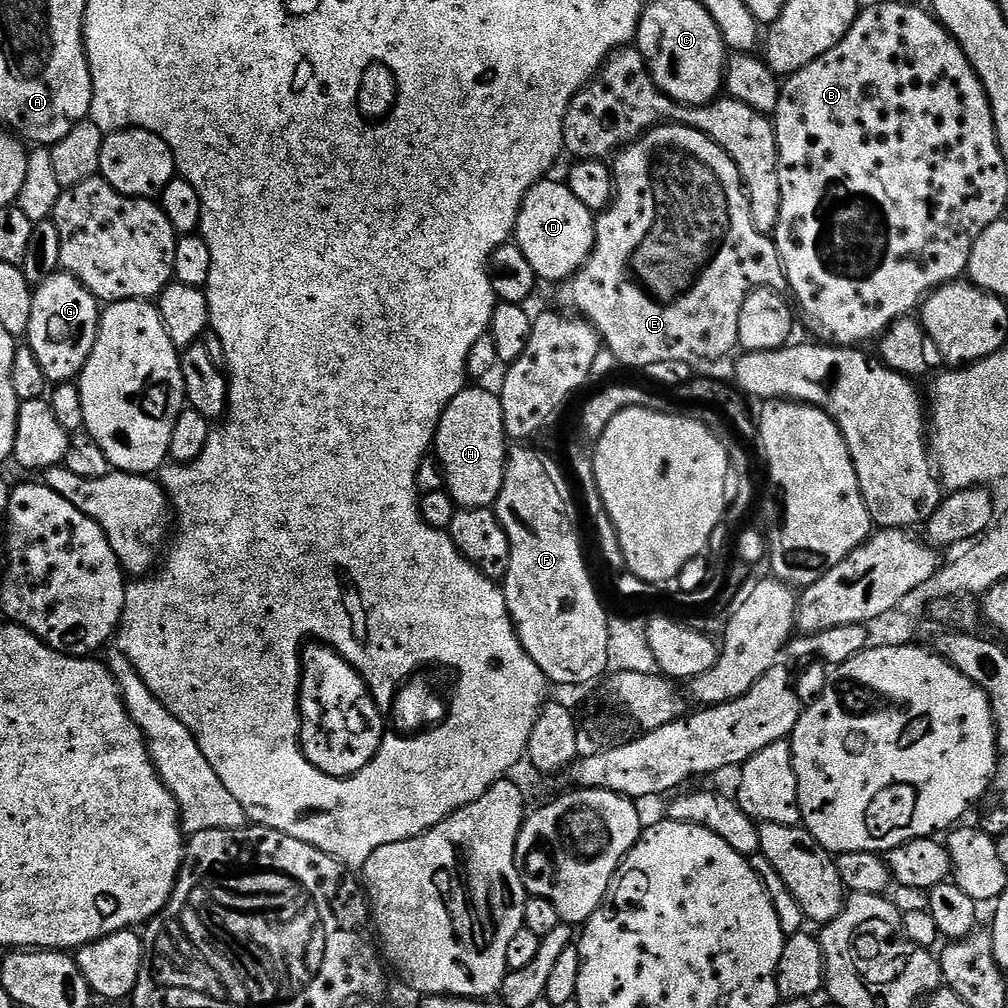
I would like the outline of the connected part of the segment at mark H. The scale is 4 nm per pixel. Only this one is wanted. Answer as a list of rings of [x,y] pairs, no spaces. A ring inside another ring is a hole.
[[[466,386],[446,406],[436,431],[434,454],[444,466],[446,490],[460,508],[492,508],[502,490],[510,441],[499,395],[472,387]]]

